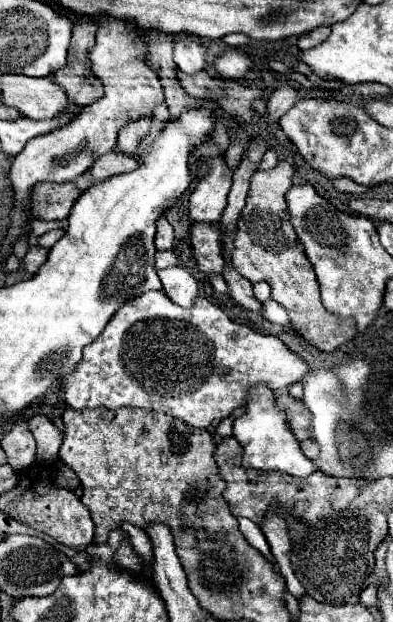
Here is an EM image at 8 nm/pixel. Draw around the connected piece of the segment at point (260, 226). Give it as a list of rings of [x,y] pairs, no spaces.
[[[287,161],[277,163],[275,169],[257,171],[251,177],[247,203],[239,215],[237,231],[233,235],[231,265],[251,283],[267,281],[271,285],[271,299],[287,309],[291,325],[299,331],[299,335],[321,351],[333,351],[351,341],[357,335],[357,327],[351,319],[339,319],[327,313],[321,303],[319,283],[307,255],[297,245],[297,235],[289,223],[285,207],[285,193],[293,187],[291,177],[293,167]]]

